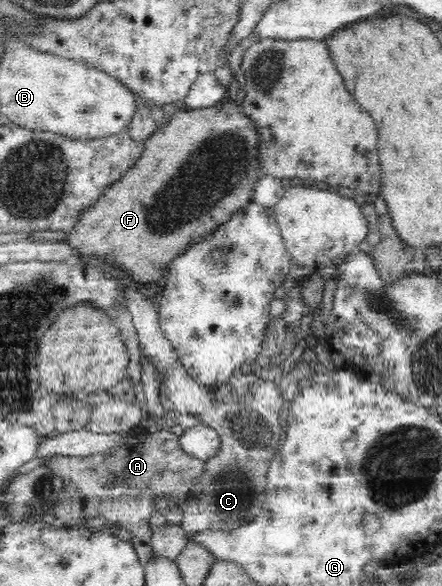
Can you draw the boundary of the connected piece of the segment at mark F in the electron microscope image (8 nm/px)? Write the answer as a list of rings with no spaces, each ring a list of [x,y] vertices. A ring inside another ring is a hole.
[[[227,97],[220,100],[218,104],[206,108],[188,109],[180,105],[180,109],[169,120],[159,125],[157,131],[152,133],[144,143],[144,152],[136,161],[136,164],[128,172],[125,172],[122,178],[109,186],[93,207],[82,213],[81,219],[78,219],[77,225],[69,231],[65,240],[83,256],[92,256],[92,254],[101,256],[101,258],[105,258],[109,262],[115,262],[124,270],[131,272],[133,279],[137,280],[138,283],[156,285],[156,282],[161,282],[162,272],[168,268],[168,264],[178,254],[182,254],[182,250],[186,250],[186,246],[190,246],[190,242],[194,242],[194,238],[200,238],[202,234],[208,234],[214,226],[226,222],[228,218],[232,218],[232,214],[236,210],[240,210],[242,206],[246,206],[248,202],[253,201],[252,184],[261,174],[260,168],[258,168],[258,131],[255,129],[254,122],[242,113],[241,107],[236,105],[235,101],[231,102]]]

